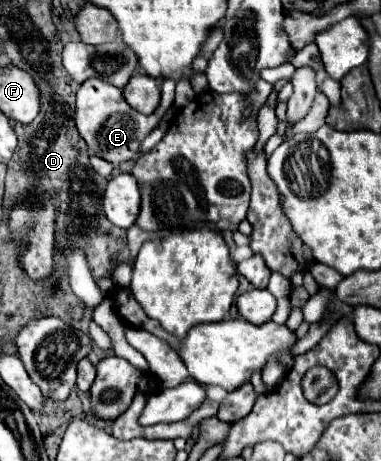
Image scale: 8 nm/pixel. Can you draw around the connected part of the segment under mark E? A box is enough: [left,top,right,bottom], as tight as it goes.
[76,78,176,166]

